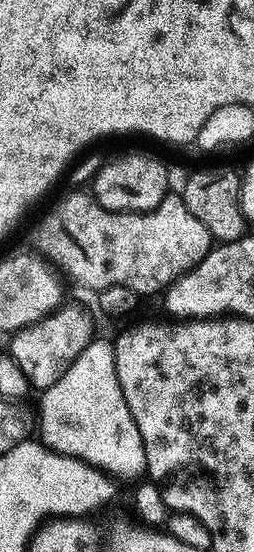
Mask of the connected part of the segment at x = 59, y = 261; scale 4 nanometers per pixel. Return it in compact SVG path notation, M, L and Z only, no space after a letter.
M89 192L66 193L46 214L38 225L37 252L63 278L71 277L78 285L97 291L108 287L132 287L140 295L161 294L174 281L198 265L210 252L212 238L210 229L188 211L181 196L167 195L154 209L146 213L117 213L100 207Z

